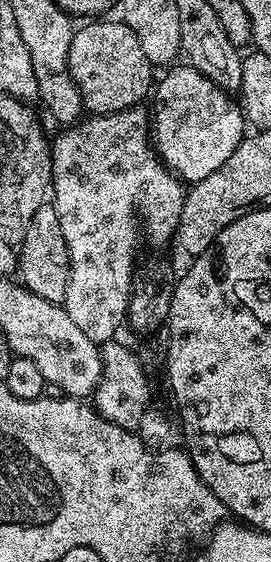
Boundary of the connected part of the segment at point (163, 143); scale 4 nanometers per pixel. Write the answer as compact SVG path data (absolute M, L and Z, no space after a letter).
M176 64L165 74L168 75L161 82L159 79L155 83L150 98L152 144L164 165L177 178L195 184L206 180L210 172L218 172L245 141L244 111L229 91L221 90L193 66Z

